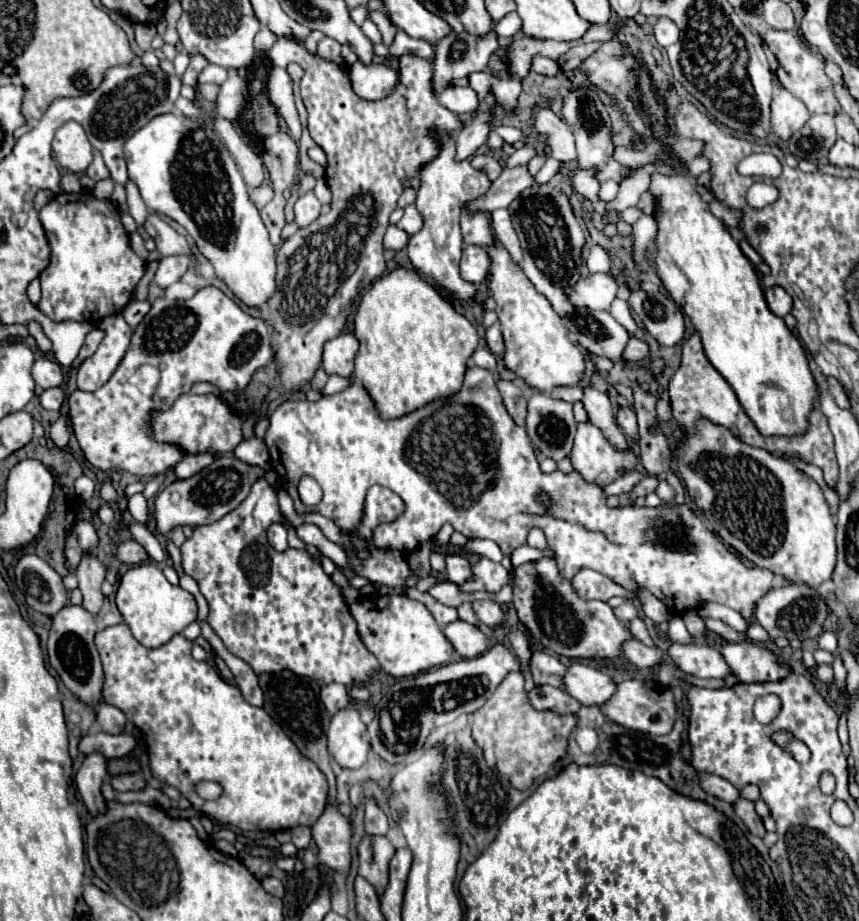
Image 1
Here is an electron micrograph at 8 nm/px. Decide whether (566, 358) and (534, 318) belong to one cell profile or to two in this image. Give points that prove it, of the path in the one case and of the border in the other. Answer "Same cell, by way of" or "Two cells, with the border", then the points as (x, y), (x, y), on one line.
Same cell, by way of (546, 349)

